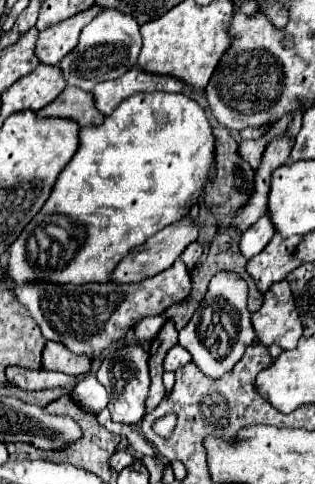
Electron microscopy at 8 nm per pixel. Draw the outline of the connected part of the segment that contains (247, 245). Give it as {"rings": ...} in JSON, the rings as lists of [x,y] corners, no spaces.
{"rings":[[[263,215],[247,233],[243,233],[239,241],[239,251],[245,259],[251,259],[253,255],[261,253],[261,249],[269,243],[269,239],[275,235],[273,223],[269,221],[267,215]]]}

